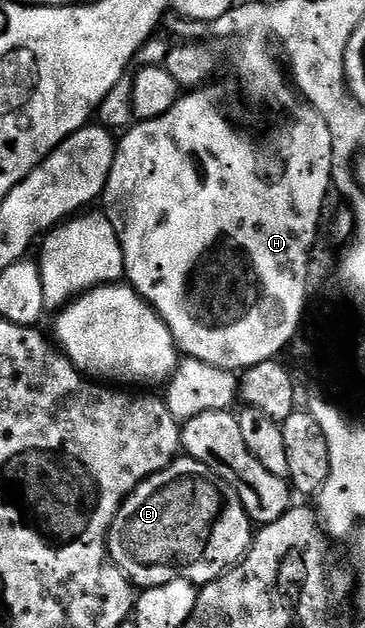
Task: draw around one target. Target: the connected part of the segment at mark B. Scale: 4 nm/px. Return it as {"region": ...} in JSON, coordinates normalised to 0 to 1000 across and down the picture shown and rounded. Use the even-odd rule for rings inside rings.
{"region":[[[490,726],[334,795],[290,849],[290,881],[370,935],[501,920],[551,936],[663,893],[699,849],[658,790],[534,729]]]}

